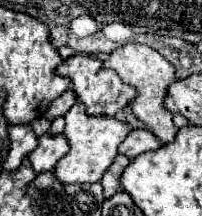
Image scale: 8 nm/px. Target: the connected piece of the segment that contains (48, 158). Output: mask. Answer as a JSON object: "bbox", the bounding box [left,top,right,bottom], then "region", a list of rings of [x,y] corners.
{"bbox":[29,135,69,173],"region":[[[43,135],[39,137],[39,145],[33,153],[29,153],[29,163],[33,167],[35,173],[41,171],[53,171],[55,163],[69,151],[67,139],[63,135],[51,137],[51,135]]]}

